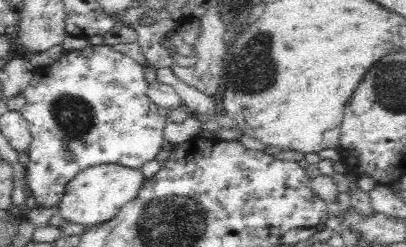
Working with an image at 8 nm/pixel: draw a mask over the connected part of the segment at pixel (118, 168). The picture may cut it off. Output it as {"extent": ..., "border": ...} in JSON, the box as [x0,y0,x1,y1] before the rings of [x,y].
{"extent":[57,164,144,228],"border":[[[101,164],[86,168],[66,184],[64,196],[57,205],[58,212],[65,222],[82,224],[86,228],[109,221],[125,204],[134,200],[144,181],[140,169],[118,164]]]}

